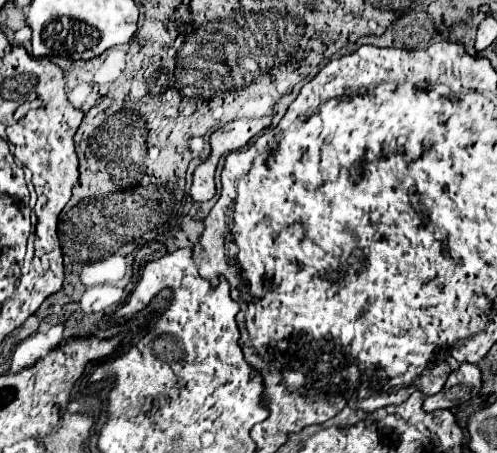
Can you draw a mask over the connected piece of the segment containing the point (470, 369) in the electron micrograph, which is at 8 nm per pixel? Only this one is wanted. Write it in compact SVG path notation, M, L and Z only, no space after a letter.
M461 363L455 371L449 373L443 389L437 395L425 397L423 411L437 411L437 409L451 409L481 389L481 371L471 363Z

